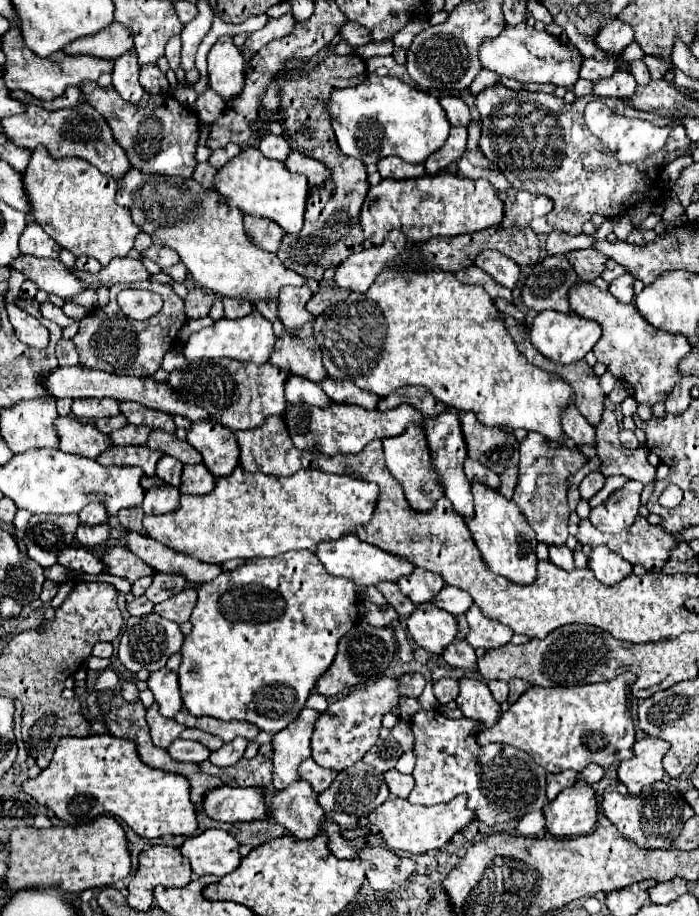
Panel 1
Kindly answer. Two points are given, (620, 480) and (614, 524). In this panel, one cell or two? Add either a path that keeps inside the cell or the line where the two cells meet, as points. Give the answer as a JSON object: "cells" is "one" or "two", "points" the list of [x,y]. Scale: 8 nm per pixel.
{"cells":"two","points":[[592,509],[600,506],[612,492],[620,490],[626,484],[627,479]]}

